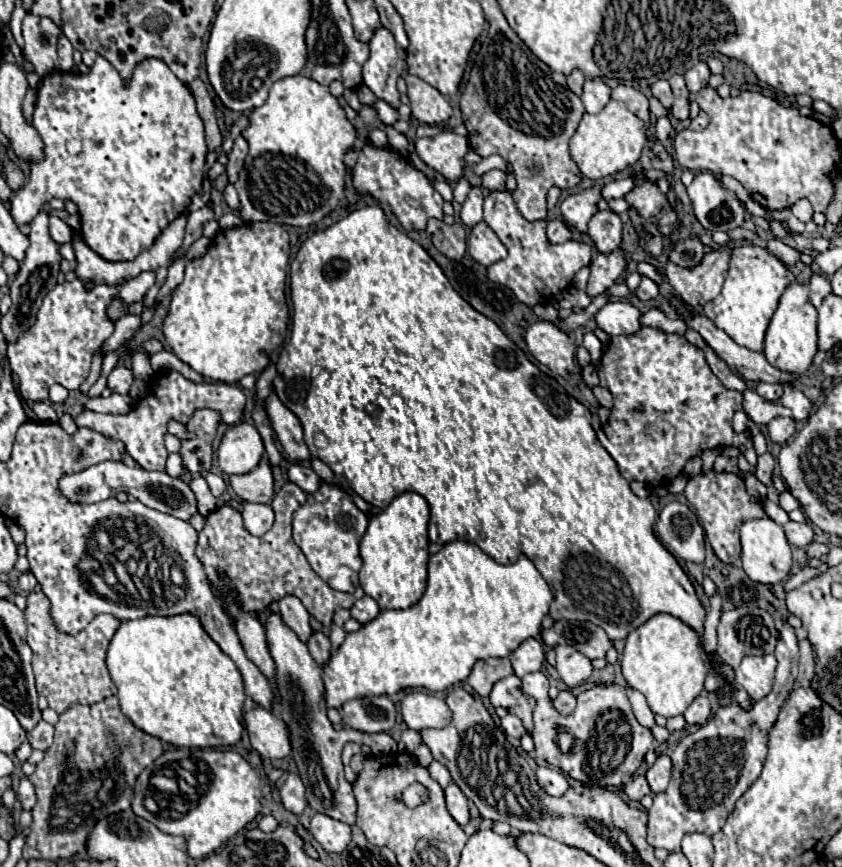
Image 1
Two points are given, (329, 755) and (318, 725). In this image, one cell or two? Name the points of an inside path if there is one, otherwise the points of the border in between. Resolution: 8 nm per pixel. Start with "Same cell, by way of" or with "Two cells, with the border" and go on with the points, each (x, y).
Same cell, by way of (322, 742)

